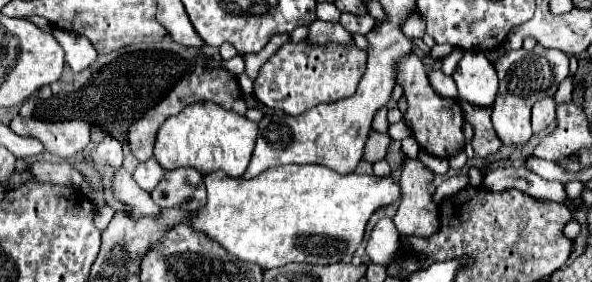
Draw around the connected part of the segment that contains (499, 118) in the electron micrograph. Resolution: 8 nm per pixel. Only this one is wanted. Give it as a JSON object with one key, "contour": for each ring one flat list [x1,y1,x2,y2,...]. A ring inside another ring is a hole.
{"contour":[[536,44,534,50,508,50,502,58,494,62,494,68,498,72,498,96,492,106,492,124,498,134,498,138,504,144,526,144,532,138,530,128,530,110,532,106,542,100,556,94,558,84,568,76,568,56,554,48,544,48]]}

